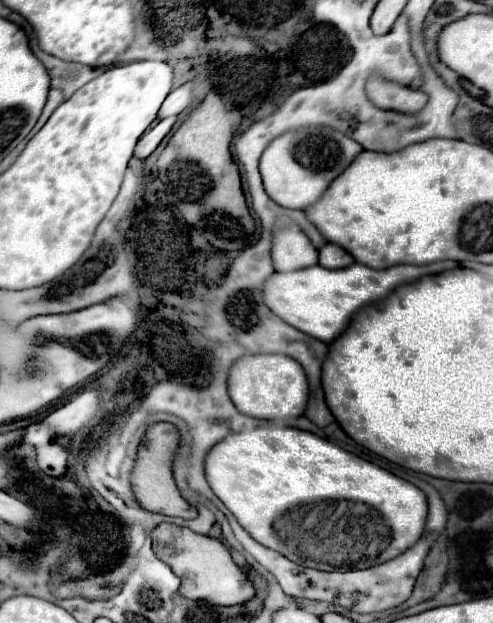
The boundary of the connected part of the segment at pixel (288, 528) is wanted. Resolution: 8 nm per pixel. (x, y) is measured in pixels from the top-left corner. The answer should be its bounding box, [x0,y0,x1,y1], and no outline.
[205,426,427,570]

